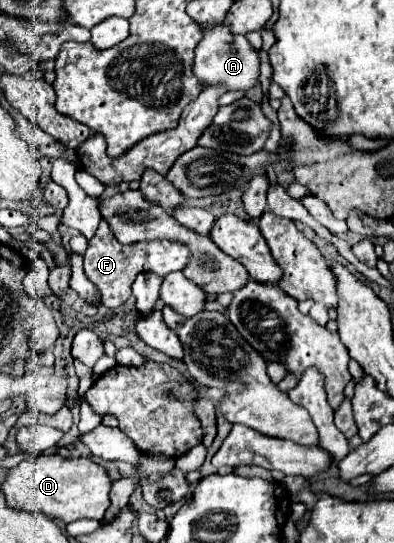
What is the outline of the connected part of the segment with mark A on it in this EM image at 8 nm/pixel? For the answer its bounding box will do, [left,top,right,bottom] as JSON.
[192,21,260,91]

